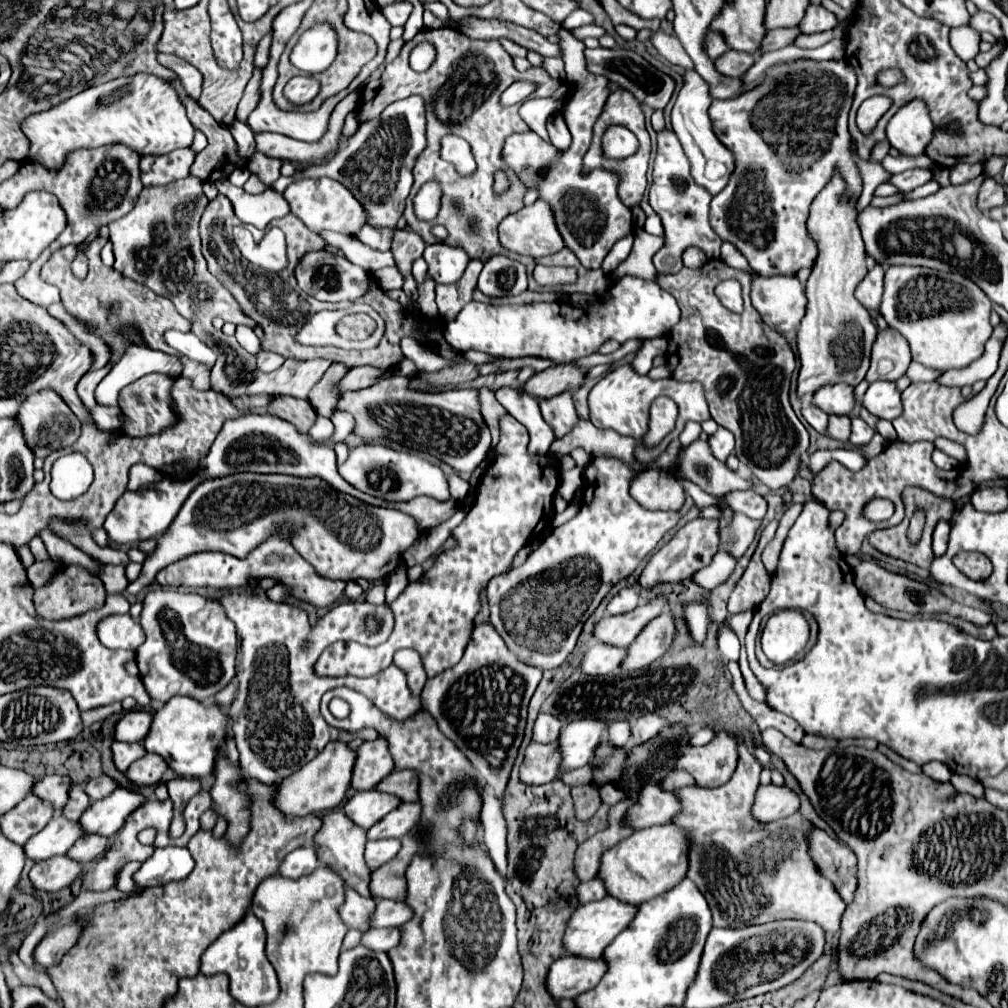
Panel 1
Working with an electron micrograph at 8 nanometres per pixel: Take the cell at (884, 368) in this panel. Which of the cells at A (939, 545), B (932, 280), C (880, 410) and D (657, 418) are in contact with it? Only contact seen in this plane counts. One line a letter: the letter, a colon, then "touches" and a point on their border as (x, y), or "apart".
A: apart
B: touches (904, 339)
C: touches (882, 380)
D: apart

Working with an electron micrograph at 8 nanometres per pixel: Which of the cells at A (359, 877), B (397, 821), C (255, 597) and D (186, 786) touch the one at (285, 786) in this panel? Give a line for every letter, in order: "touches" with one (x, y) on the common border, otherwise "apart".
A: touches (328, 810)
B: apart
C: touches (313, 757)
D: apart

